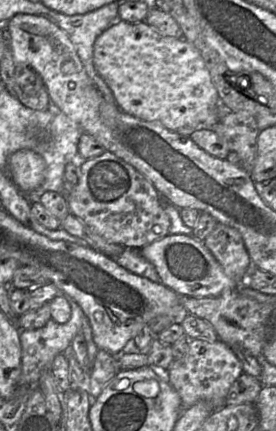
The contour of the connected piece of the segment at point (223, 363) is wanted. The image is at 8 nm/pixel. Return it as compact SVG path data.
M191 339L185 357L173 360L167 371L168 381L178 393L183 411L199 401L210 403L214 410L221 408L230 387L243 374L242 364L236 354L219 339L214 342Z

